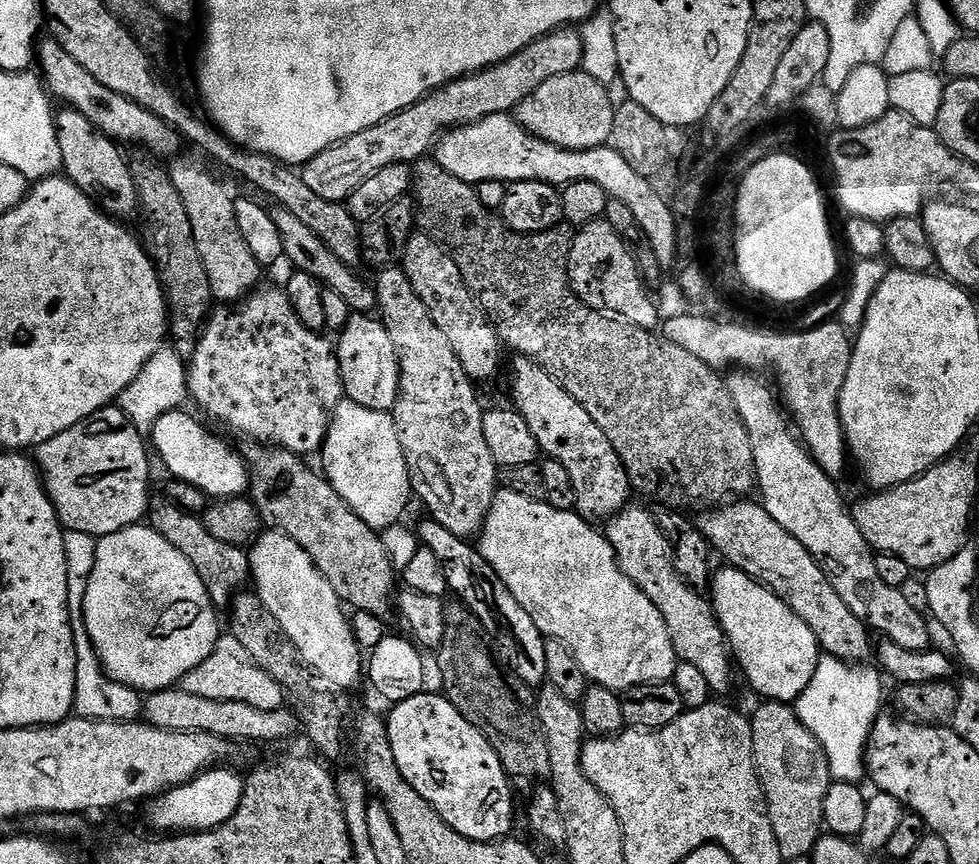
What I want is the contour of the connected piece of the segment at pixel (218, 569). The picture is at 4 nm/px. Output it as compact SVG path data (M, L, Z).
M161 502L157 508L155 505L151 509L150 526L158 534L162 534L162 538L166 538L166 542L170 542L174 550L181 552L190 562L190 566L194 566L198 578L202 578L216 609L227 609L233 598L249 583L249 553L244 548L218 542L218 538L214 538L210 530L206 530L204 521L199 515L182 510L177 504Z

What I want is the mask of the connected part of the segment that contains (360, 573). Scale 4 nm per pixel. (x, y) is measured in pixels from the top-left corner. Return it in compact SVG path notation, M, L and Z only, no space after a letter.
M252 446L246 452L250 469L250 499L269 529L286 534L310 554L314 566L334 586L334 594L349 609L387 617L394 608L398 572L386 554L381 533L366 526L319 471L285 448Z

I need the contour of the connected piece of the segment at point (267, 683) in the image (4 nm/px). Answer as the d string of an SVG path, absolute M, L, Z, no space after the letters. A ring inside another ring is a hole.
M231 634L221 635L220 641L210 650L210 658L206 662L194 666L190 674L186 674L182 681L182 691L186 694L198 694L198 698L210 698L218 702L244 702L246 706L254 706L257 710L278 710L285 707L286 697L284 688L246 654L242 642Z

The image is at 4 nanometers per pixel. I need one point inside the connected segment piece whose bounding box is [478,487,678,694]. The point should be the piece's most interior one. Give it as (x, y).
(565, 575)

